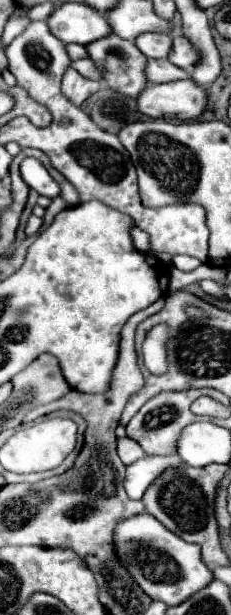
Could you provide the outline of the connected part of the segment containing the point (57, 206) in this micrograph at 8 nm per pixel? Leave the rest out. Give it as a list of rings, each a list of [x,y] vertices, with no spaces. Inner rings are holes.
[[[55,197],[55,199],[53,199],[53,203],[47,207],[45,217],[43,217],[43,219],[45,219],[45,227],[47,227],[47,225],[51,225],[51,223],[53,223],[53,219],[55,219],[55,215],[57,215],[57,213],[61,213],[63,209],[67,209],[67,201],[63,201],[63,197]]]

